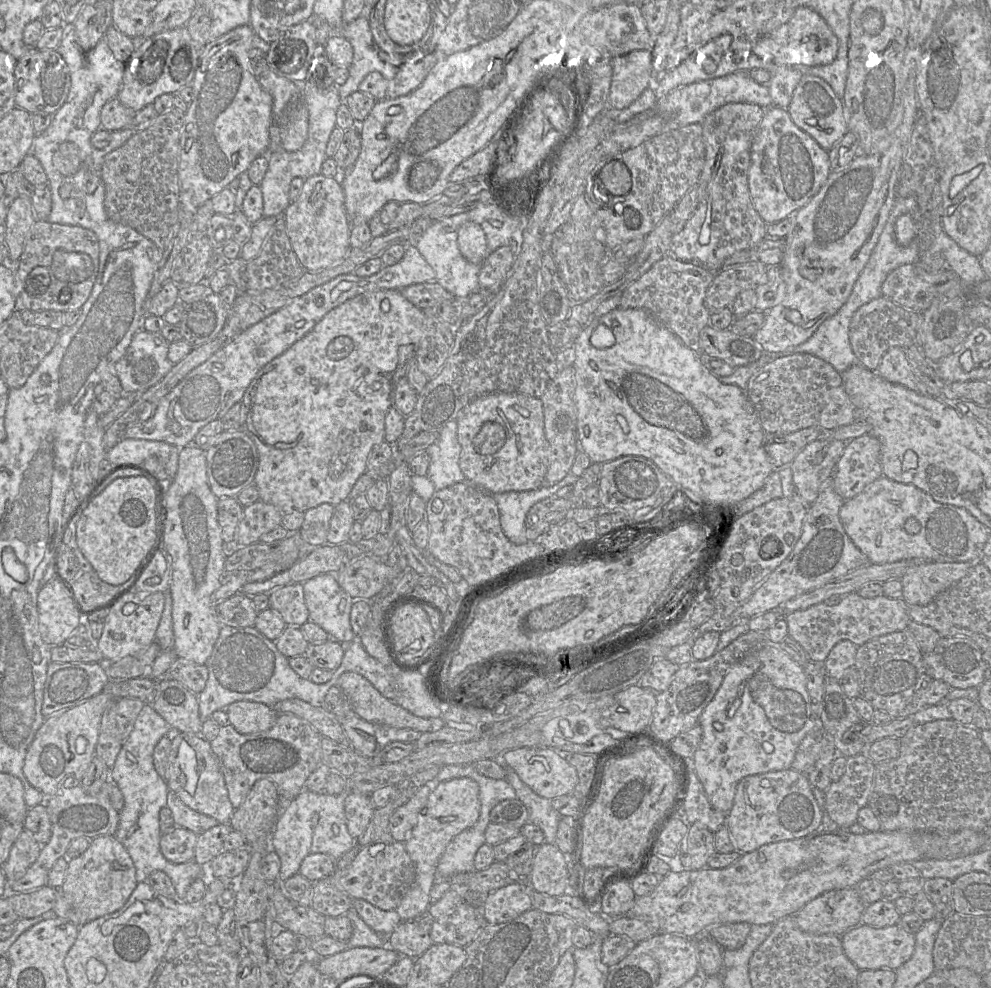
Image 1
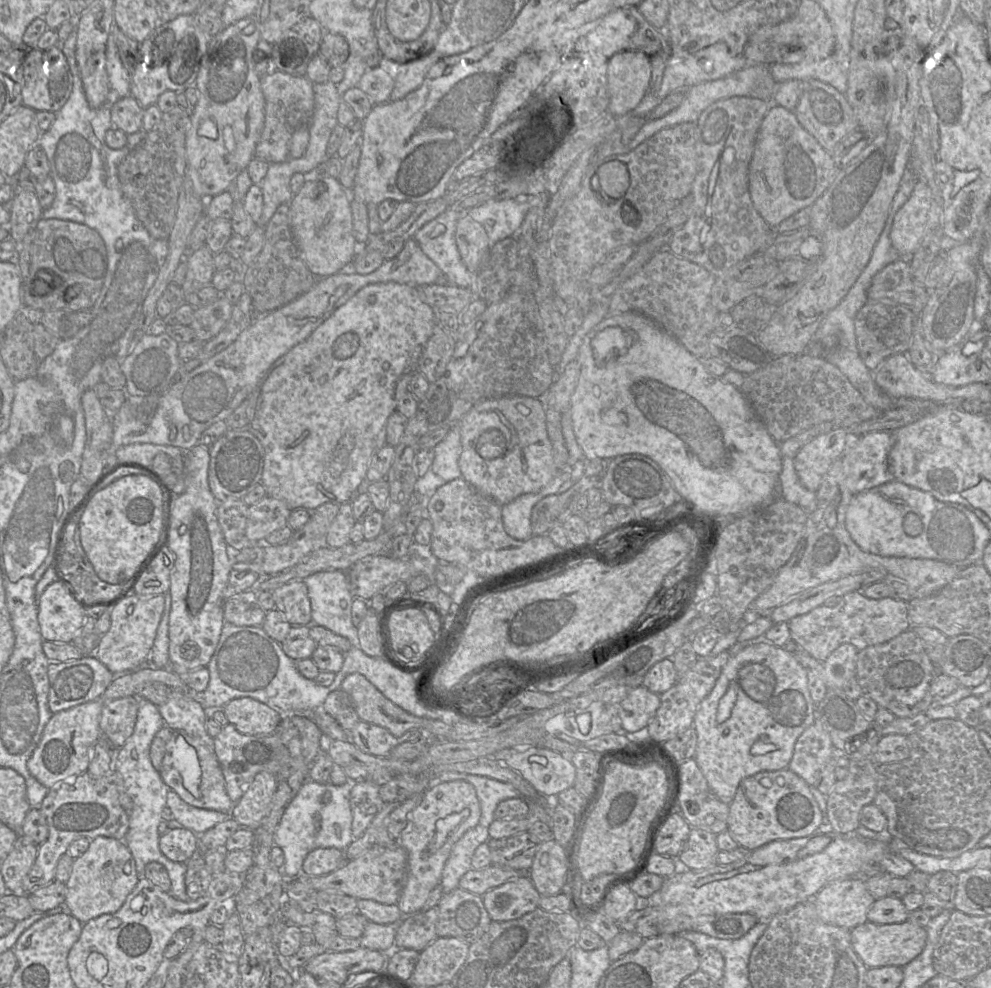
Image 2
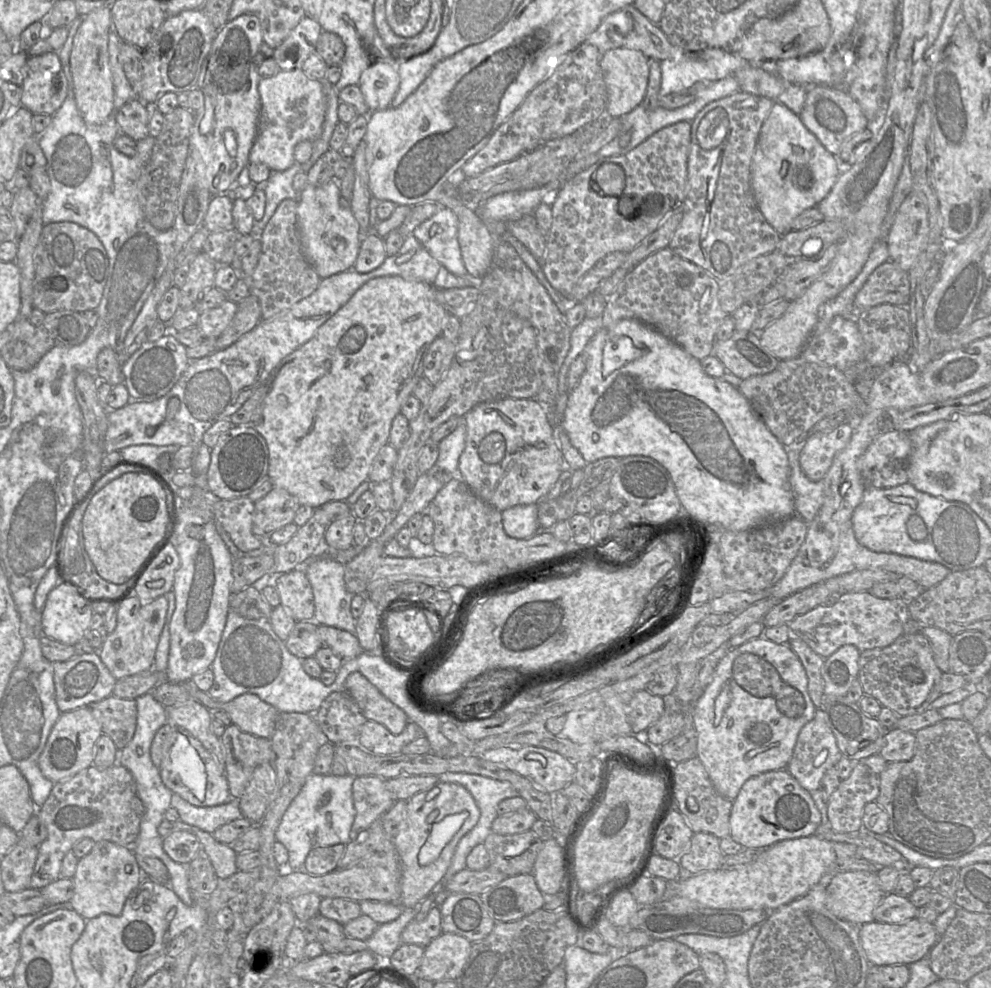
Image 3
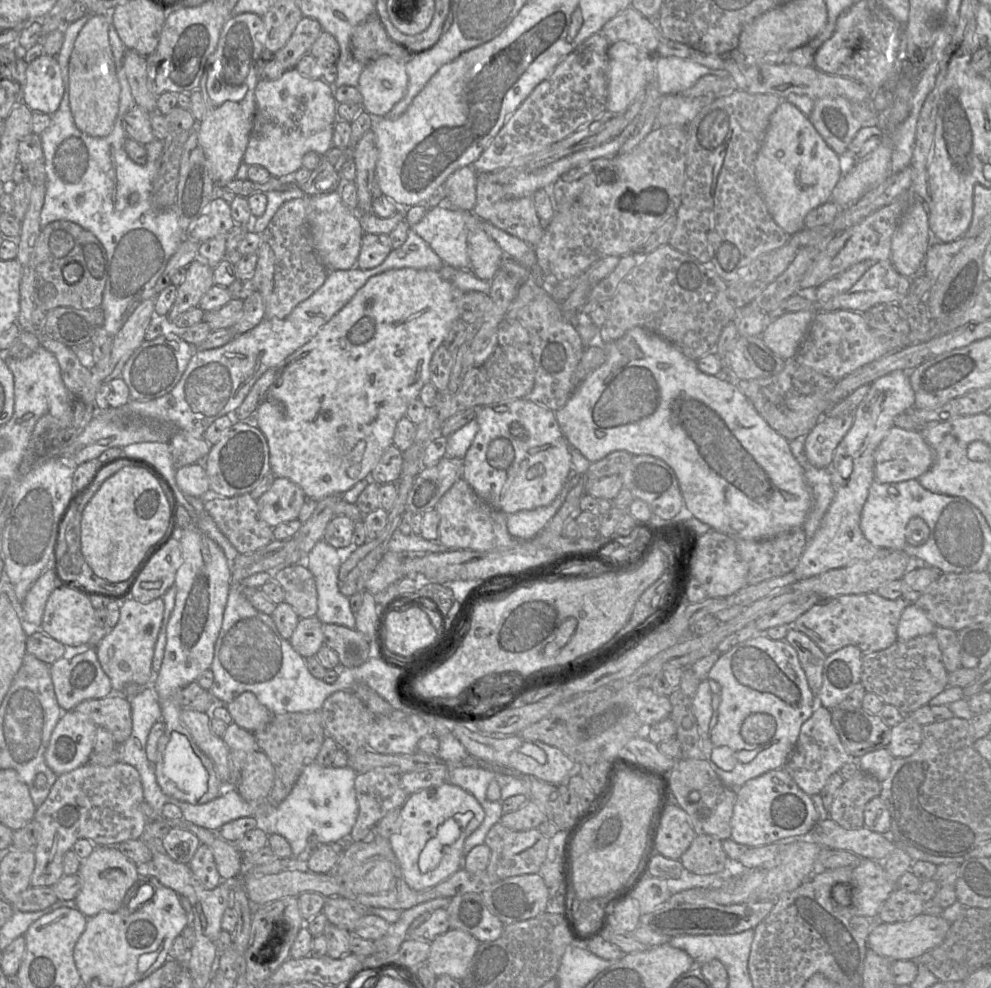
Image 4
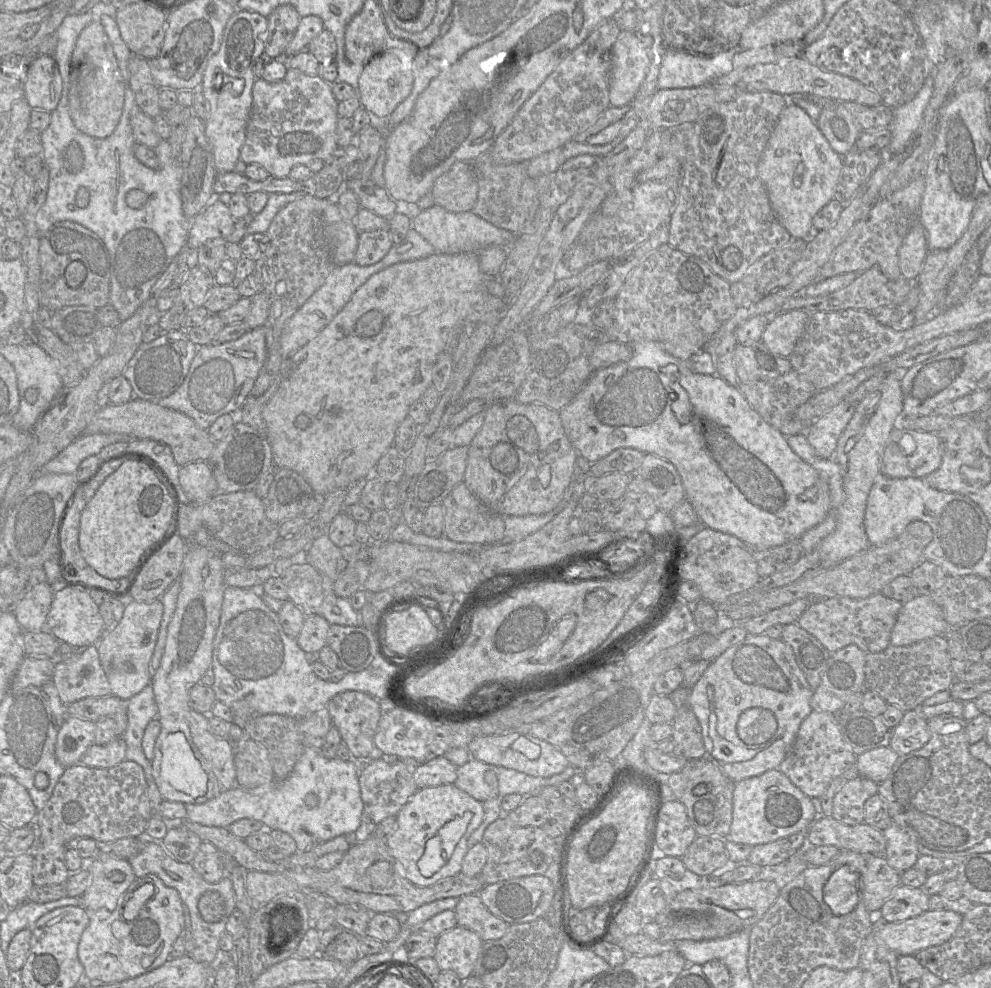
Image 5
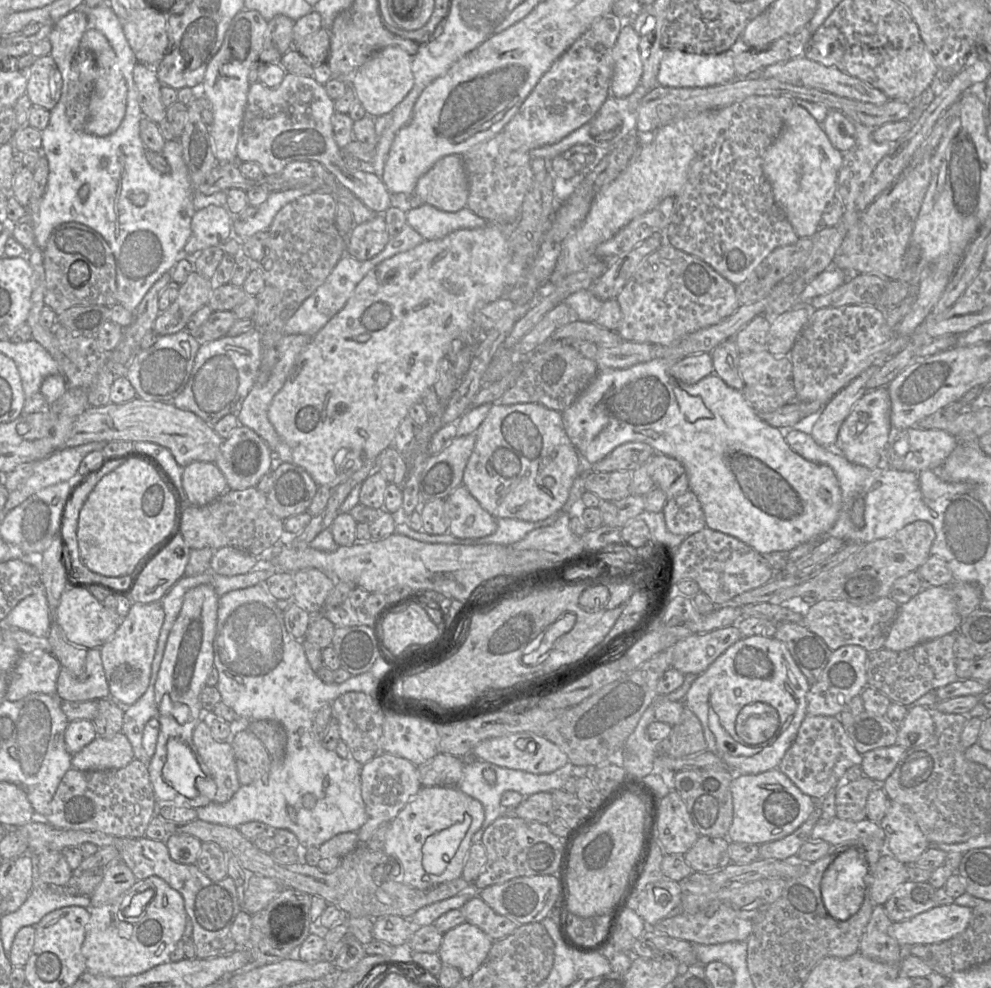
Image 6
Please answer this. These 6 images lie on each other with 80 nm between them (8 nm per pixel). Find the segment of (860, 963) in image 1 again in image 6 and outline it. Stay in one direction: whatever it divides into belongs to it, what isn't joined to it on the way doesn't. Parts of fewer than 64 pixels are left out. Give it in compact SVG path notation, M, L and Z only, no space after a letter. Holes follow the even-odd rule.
M957 904L935 906L889 928L892 936L903 948L916 944L932 944L952 939L963 932L972 919L972 908Z

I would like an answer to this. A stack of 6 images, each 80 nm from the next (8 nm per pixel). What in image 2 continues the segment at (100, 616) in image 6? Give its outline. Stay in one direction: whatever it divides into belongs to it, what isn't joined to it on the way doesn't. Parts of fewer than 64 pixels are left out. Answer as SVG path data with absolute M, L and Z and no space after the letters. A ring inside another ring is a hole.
M60 581L50 584L38 599L38 623L44 641L71 643L86 615L86 607Z

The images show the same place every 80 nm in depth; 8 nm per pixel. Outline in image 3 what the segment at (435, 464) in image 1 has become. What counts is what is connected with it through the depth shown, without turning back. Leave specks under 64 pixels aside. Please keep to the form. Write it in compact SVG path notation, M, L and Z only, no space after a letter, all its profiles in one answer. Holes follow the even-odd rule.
M463 417L463 422L461 422L450 435L448 435L442 441L440 441L438 445L439 456L435 466L436 470L442 471L445 475L457 475L459 459L462 452L465 449L466 433L467 433L467 429Z

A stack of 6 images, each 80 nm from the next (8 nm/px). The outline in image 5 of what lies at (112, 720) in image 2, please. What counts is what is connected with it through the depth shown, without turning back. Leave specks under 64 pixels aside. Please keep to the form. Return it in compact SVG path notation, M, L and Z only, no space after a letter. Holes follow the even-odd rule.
M112 694L106 697L88 697L66 705L67 715L77 716L92 722L113 719L117 725L117 737L123 737L126 731L127 701Z

